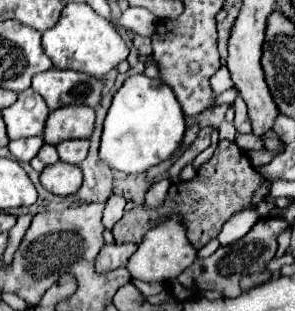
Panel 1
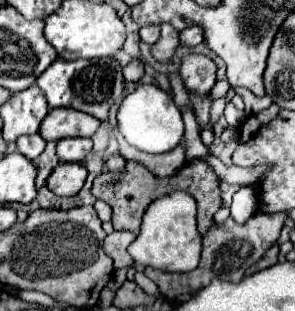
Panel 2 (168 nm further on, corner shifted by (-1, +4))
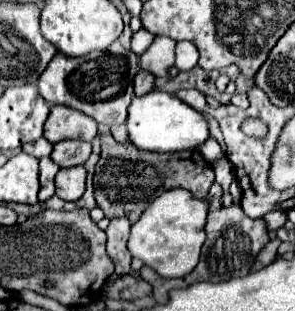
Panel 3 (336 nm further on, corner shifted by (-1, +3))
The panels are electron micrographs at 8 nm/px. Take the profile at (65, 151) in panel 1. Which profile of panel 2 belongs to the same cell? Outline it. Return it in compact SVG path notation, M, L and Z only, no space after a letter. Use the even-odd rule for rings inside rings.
M63 138L57 142L57 156L61 162L81 162L91 150L89 138Z

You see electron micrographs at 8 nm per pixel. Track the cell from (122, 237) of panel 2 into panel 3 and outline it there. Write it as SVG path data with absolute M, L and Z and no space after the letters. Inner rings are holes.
M115 217L107 227L107 253L115 263L117 275L131 275L131 253L127 251L127 237L129 237L131 223L127 217Z

